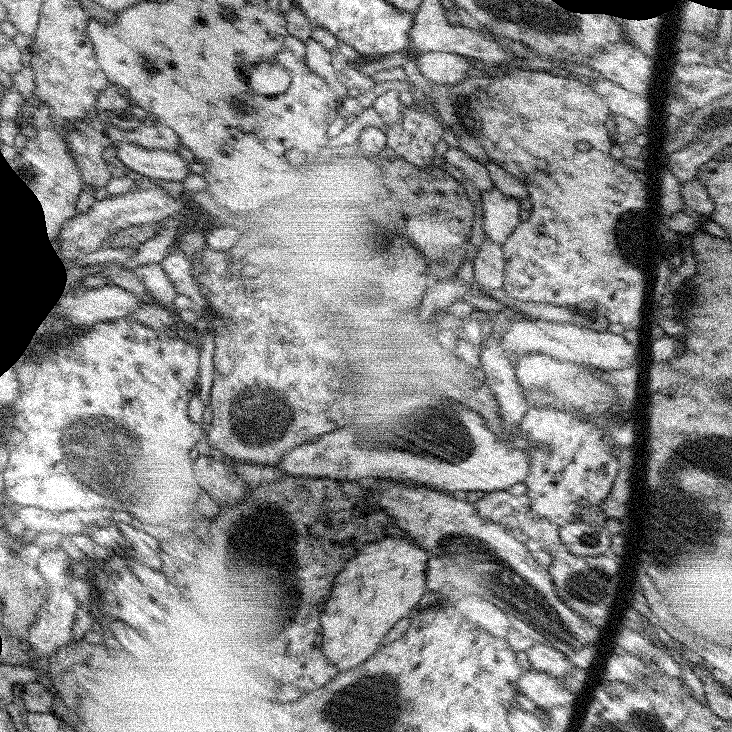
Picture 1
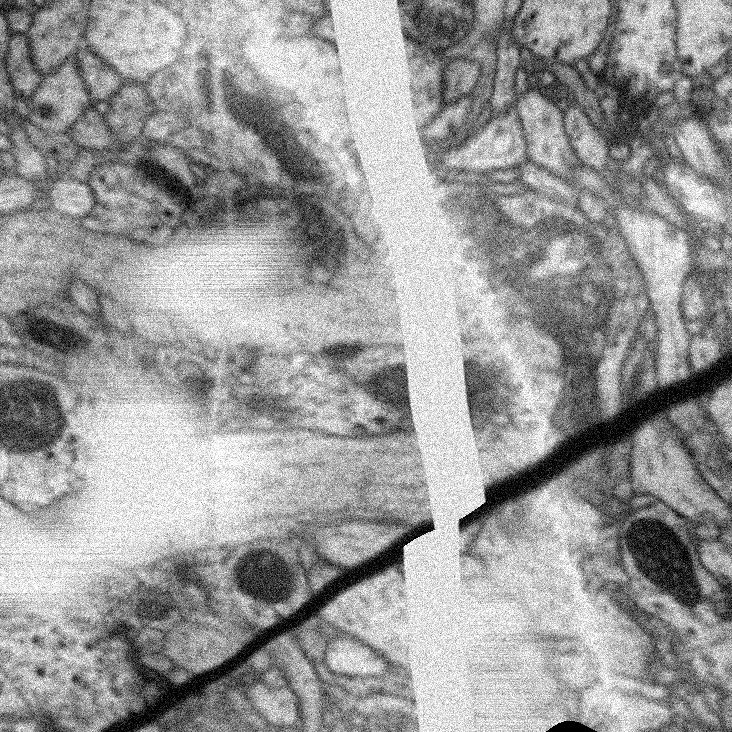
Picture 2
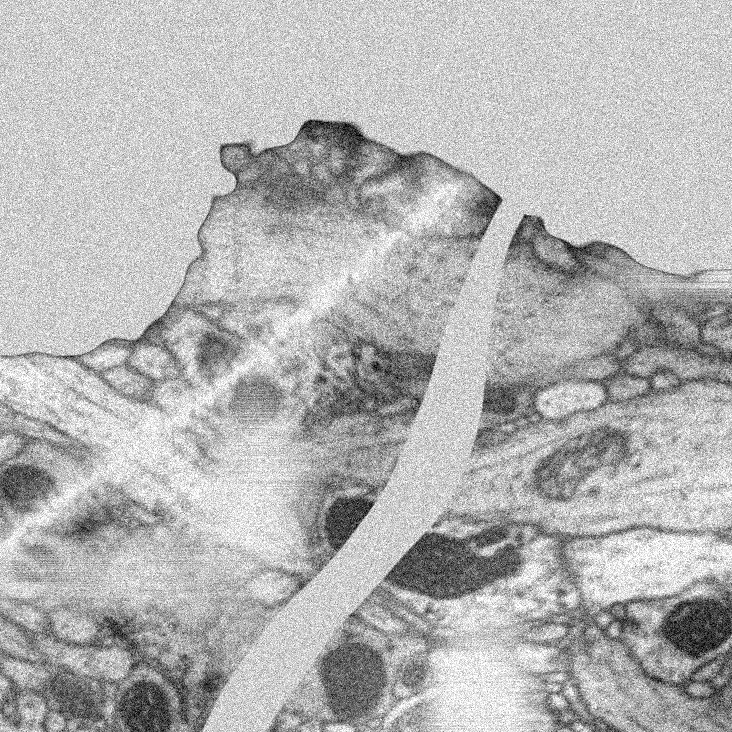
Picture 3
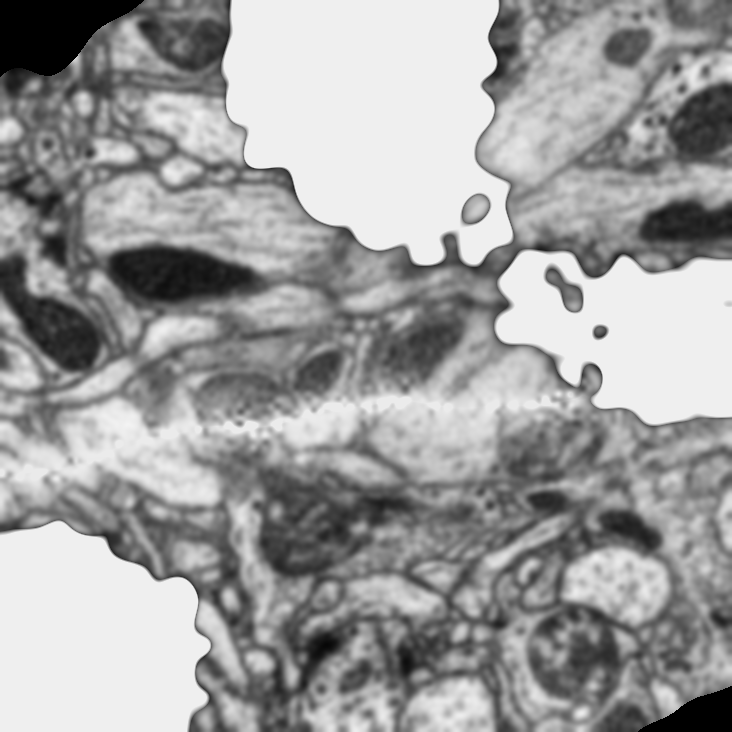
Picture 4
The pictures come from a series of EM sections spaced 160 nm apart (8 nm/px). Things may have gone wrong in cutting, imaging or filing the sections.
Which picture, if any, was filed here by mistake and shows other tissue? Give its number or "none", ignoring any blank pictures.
1

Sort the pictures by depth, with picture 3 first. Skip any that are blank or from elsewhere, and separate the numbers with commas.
3, 2, 4

